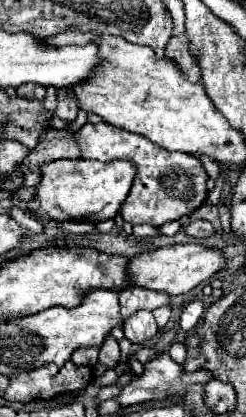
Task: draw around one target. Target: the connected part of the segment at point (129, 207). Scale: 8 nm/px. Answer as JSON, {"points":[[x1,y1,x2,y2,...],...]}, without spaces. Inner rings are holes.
{"points":[[106,122,84,124,76,132,76,140,82,150,82,158,96,158,104,162,112,158,128,158,128,160,134,160,134,164,138,166,138,174,134,178,130,194,120,210,122,218,132,226,134,224,162,226,170,220,180,220,182,216,194,212,208,196,208,190,206,190,208,174,200,158,186,156,182,152,166,152,164,148,150,144,150,140,146,138,138,134,130,134]]}

